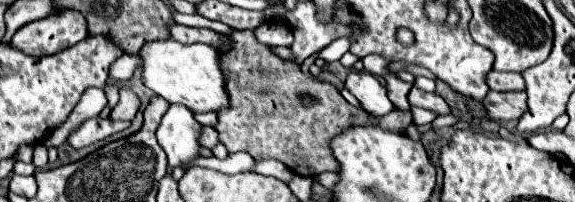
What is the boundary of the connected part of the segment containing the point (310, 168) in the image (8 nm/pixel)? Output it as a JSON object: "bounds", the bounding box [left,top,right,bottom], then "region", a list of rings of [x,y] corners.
{"bounds":[216,30,412,176],"region":[[[234,30],[228,34],[232,46],[220,52],[220,68],[226,72],[228,106],[218,110],[216,132],[228,152],[248,152],[254,160],[274,158],[288,166],[294,174],[316,176],[336,170],[338,162],[330,152],[330,140],[344,128],[378,122],[386,130],[404,132],[412,124],[410,112],[394,110],[382,120],[374,120],[352,106],[330,82],[306,76],[298,64],[278,58],[270,46],[256,40],[250,30]]]}

